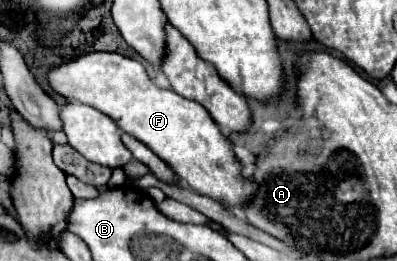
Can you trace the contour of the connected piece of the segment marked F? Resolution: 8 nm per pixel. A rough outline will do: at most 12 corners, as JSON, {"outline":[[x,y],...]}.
{"outline":[[84,53],[58,95],[108,115],[236,213],[256,185],[208,111],[140,61]]}

